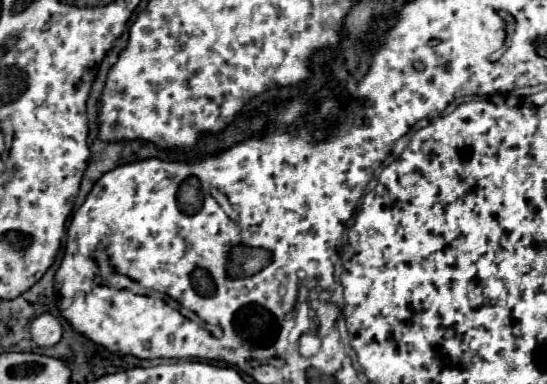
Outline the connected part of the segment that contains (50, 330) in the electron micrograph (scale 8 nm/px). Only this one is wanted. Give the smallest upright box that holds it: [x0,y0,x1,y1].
[31,314,61,346]

